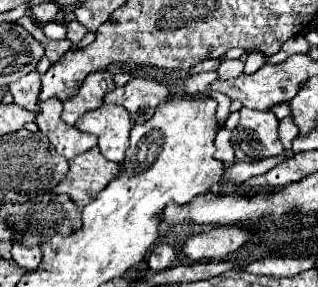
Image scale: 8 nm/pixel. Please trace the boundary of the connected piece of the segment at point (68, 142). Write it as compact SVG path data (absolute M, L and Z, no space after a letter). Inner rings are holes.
M41 101L39 107L41 113L37 115L35 123L39 125L39 131L51 141L51 145L55 145L55 151L65 159L73 159L97 145L97 137L79 133L79 129L75 129L73 125L61 121L63 105L59 101Z

